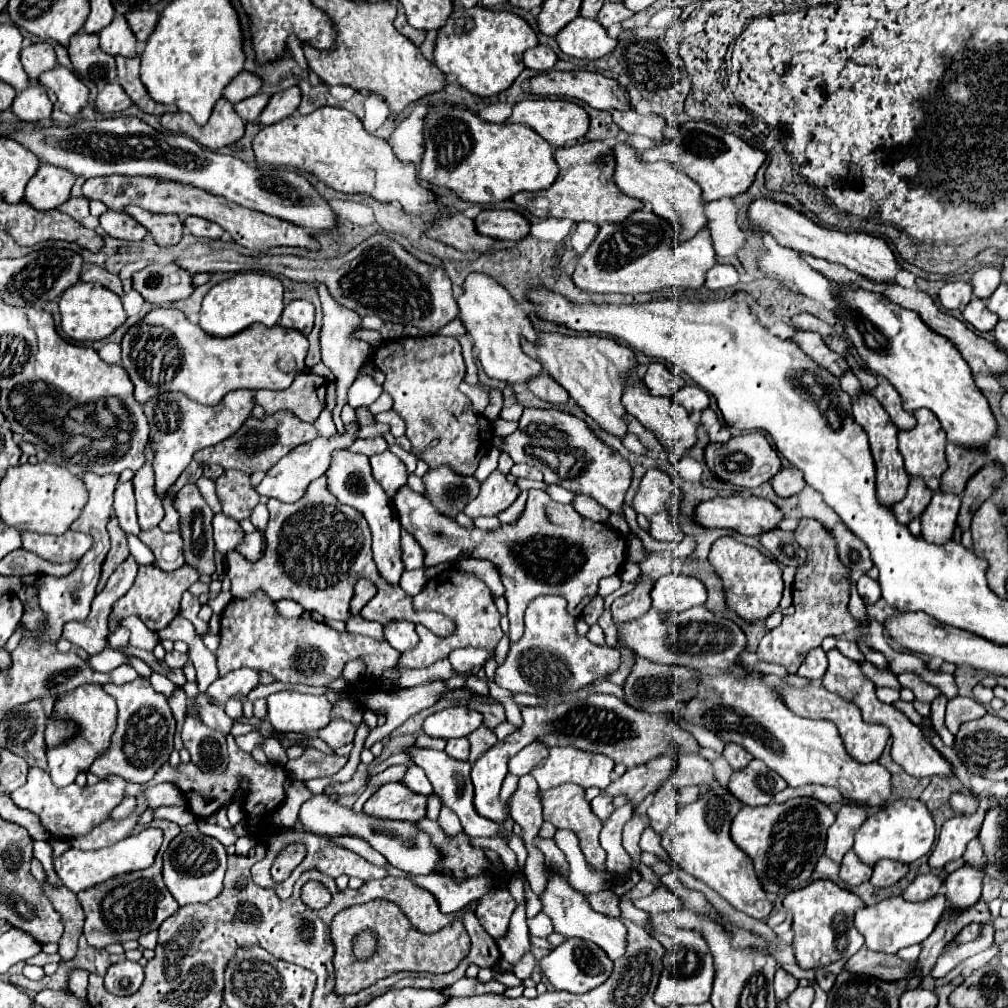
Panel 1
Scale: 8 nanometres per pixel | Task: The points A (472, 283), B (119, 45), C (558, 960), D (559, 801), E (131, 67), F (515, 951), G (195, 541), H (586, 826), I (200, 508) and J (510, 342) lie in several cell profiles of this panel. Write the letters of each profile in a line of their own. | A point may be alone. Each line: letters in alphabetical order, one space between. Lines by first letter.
A J
B
C
D H
E
F
G I

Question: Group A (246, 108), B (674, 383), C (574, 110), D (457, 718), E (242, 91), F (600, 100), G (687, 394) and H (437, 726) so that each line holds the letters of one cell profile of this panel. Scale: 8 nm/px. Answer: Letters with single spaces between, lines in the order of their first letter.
A
B
C
D H
E
F
G

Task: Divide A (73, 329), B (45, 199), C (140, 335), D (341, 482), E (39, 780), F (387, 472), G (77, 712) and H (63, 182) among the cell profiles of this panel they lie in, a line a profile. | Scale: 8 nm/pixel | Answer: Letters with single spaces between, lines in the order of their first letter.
A
B H
C
D
E
F
G

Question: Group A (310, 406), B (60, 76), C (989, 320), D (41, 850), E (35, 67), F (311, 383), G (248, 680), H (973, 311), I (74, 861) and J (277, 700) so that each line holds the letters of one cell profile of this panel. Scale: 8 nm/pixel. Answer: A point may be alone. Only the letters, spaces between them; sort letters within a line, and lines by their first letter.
A F
B
C H
D
E
G
I
J

